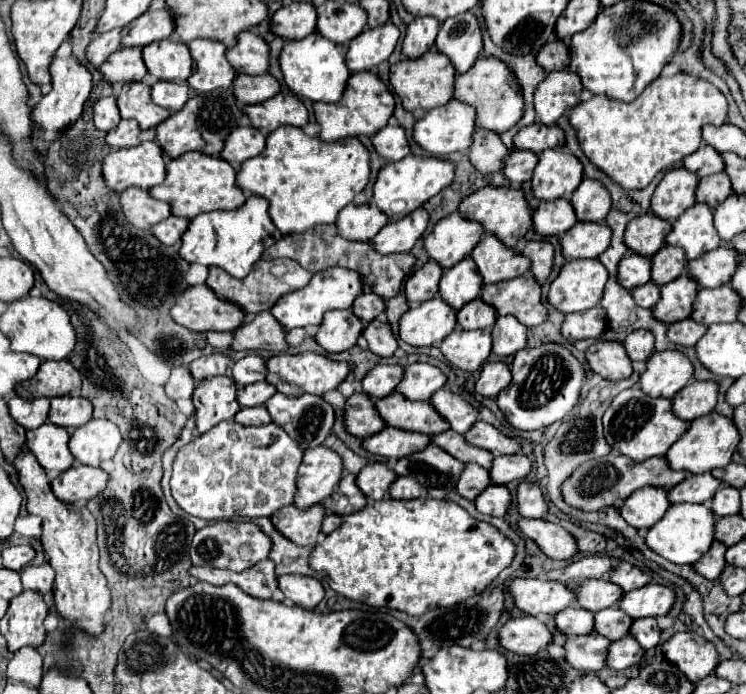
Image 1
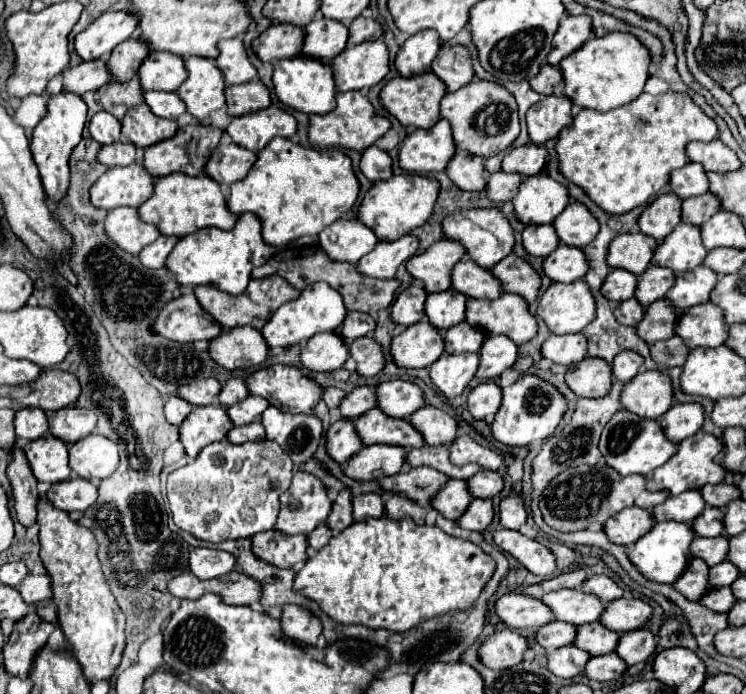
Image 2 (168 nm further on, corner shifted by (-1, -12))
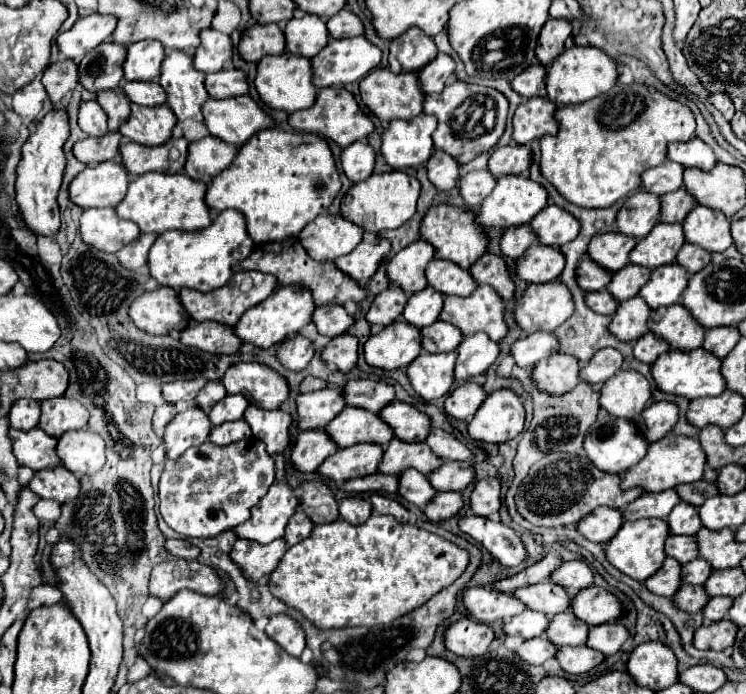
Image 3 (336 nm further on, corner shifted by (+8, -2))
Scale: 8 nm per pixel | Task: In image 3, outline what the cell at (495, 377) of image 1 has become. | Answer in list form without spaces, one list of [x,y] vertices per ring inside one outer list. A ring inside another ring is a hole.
[[[475,382],[459,384],[445,398],[445,414],[467,422],[467,420],[471,420],[469,416],[473,416],[477,412],[477,408],[483,404],[485,398],[487,398],[487,394],[479,384],[475,384]]]

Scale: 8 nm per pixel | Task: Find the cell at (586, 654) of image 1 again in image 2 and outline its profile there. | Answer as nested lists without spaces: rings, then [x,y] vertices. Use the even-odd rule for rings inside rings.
[[[562,646],[548,654],[548,668],[560,678],[574,678],[584,674],[588,660],[590,660],[588,652],[582,652],[576,646]]]

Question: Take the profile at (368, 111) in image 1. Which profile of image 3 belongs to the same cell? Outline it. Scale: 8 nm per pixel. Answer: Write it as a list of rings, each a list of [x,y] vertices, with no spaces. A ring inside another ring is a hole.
[[[333,86],[329,90],[319,90],[317,100],[311,108],[289,114],[289,126],[297,132],[313,132],[313,134],[321,134],[325,138],[331,138],[341,148],[347,148],[349,144],[363,140],[373,132],[371,118],[361,112],[353,94],[345,88],[333,88]]]

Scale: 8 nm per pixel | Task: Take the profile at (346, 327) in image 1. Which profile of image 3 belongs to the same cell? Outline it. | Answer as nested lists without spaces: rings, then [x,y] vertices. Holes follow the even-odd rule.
[[[295,334],[287,340],[283,340],[277,348],[279,362],[291,372],[303,372],[307,368],[309,360],[313,358],[313,354],[315,354],[313,342],[301,334]]]

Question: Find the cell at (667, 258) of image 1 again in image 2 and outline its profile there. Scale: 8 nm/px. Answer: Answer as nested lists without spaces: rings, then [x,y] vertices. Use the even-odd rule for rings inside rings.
[[[650,266],[642,276],[638,276],[638,288],[636,298],[648,306],[660,298],[666,296],[666,292],[674,286],[676,274],[670,268],[664,266]]]

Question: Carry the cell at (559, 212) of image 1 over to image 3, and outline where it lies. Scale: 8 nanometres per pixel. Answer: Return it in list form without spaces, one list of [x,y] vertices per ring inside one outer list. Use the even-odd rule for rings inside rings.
[[[517,226],[513,230],[505,230],[501,236],[501,254],[509,256],[513,260],[517,260],[531,244],[535,244],[537,238],[533,238],[533,234],[529,234],[529,226]]]

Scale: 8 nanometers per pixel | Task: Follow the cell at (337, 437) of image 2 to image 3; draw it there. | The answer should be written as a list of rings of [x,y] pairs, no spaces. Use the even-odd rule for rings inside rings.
[[[325,430],[299,432],[291,448],[291,464],[297,472],[315,472],[331,452],[337,452],[337,446],[329,442]]]

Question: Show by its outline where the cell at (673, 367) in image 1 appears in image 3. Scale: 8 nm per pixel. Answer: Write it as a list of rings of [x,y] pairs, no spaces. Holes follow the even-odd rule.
[[[619,370],[599,390],[599,406],[611,416],[637,422],[651,400],[649,382],[635,370]]]

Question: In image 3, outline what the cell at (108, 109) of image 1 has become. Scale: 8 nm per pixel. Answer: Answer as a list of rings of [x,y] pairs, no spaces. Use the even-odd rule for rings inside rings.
[[[97,100],[81,102],[77,122],[79,122],[79,128],[81,128],[87,136],[105,136],[105,134],[109,132],[109,130],[107,130],[107,114],[105,114],[103,108],[97,104]]]

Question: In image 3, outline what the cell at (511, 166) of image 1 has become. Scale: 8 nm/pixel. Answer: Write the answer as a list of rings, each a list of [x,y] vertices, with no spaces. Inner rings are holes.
[[[473,170],[459,178],[459,194],[469,206],[479,206],[493,190],[495,178],[489,170]]]

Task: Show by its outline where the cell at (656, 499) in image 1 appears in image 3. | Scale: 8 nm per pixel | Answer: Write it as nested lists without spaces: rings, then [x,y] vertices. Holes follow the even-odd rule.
[[[601,506],[593,512],[589,512],[579,524],[577,524],[577,532],[581,536],[585,536],[591,542],[599,542],[605,544],[609,542],[609,538],[613,538],[613,534],[617,534],[617,530],[621,528],[623,520],[621,520],[621,512]]]

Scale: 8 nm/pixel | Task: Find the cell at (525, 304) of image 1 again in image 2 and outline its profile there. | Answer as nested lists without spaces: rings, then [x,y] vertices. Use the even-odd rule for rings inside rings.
[[[508,292],[496,300],[470,298],[470,304],[466,304],[466,322],[488,334],[506,334],[518,346],[538,334],[538,320],[530,314],[526,300]]]

